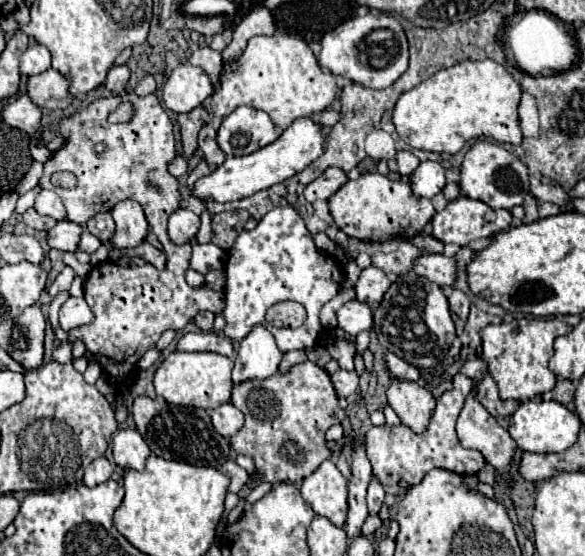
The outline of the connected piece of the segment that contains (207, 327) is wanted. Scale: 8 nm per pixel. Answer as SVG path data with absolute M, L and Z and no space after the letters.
M198 312L194 316L194 322L196 322L196 326L202 332L210 332L212 330L212 322L214 322L214 314L210 314L210 312Z

